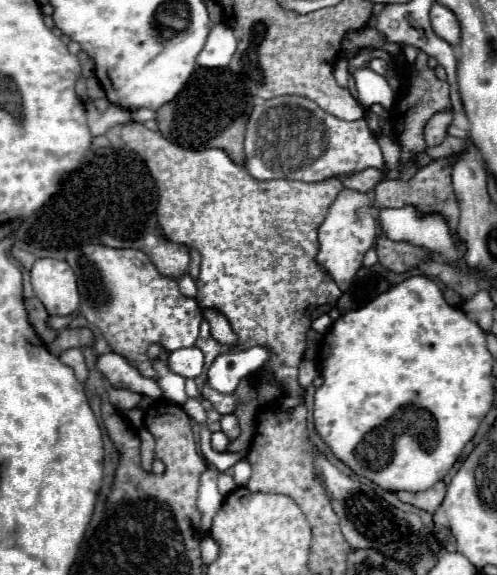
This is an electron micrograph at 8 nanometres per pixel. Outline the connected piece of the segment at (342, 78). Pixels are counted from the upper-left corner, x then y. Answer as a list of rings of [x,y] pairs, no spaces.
[[[345,58],[334,63],[334,76],[341,87],[348,88],[349,66]]]

